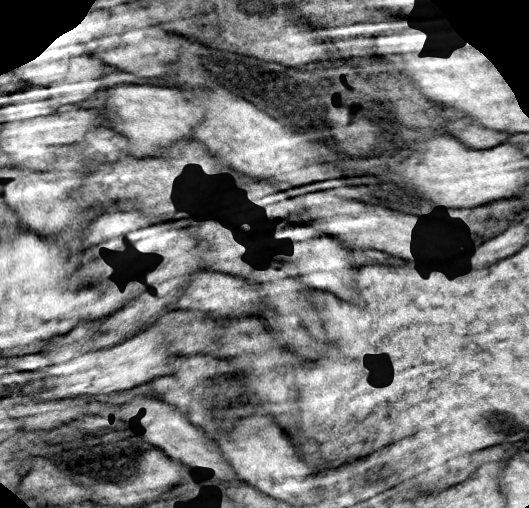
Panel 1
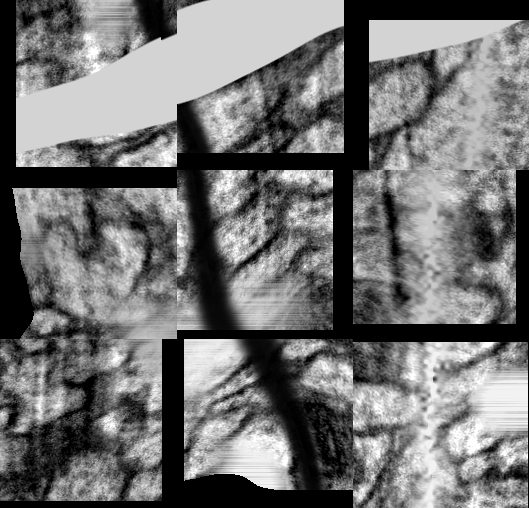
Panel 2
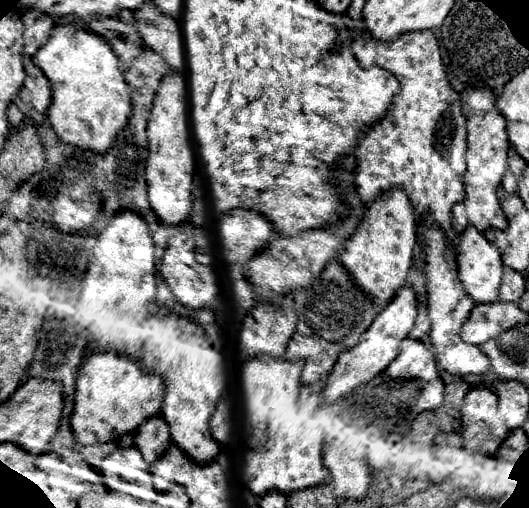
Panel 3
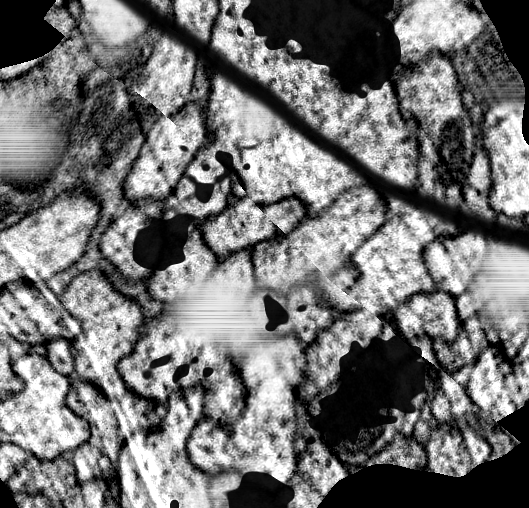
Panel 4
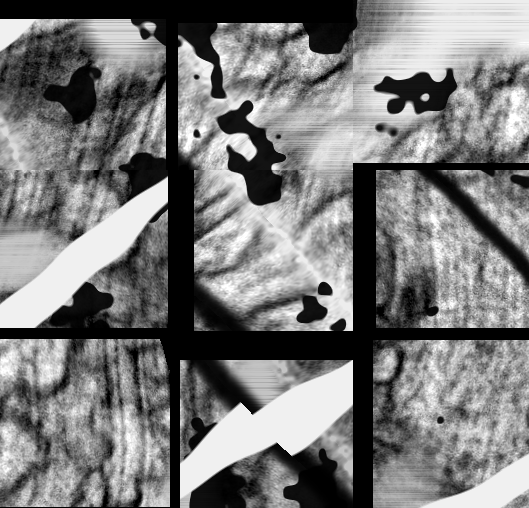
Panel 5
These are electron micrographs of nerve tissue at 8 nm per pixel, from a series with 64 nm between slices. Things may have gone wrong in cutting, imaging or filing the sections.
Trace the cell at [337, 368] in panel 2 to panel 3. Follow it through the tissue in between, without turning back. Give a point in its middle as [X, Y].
[366, 362]

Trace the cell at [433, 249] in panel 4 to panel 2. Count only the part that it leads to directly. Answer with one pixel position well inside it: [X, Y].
[477, 432]

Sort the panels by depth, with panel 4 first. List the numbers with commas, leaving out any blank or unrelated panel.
4, 5, 1, 3, 2

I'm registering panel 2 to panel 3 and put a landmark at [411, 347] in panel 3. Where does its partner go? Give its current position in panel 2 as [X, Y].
[377, 443]

